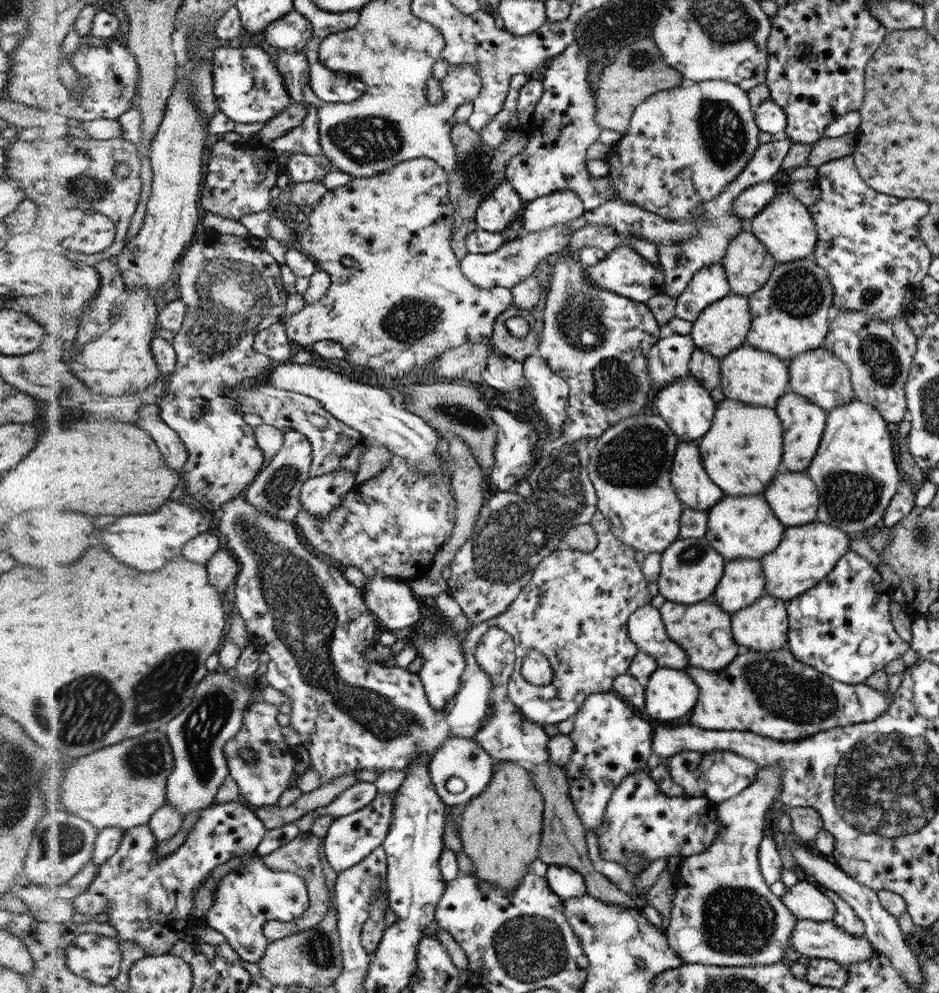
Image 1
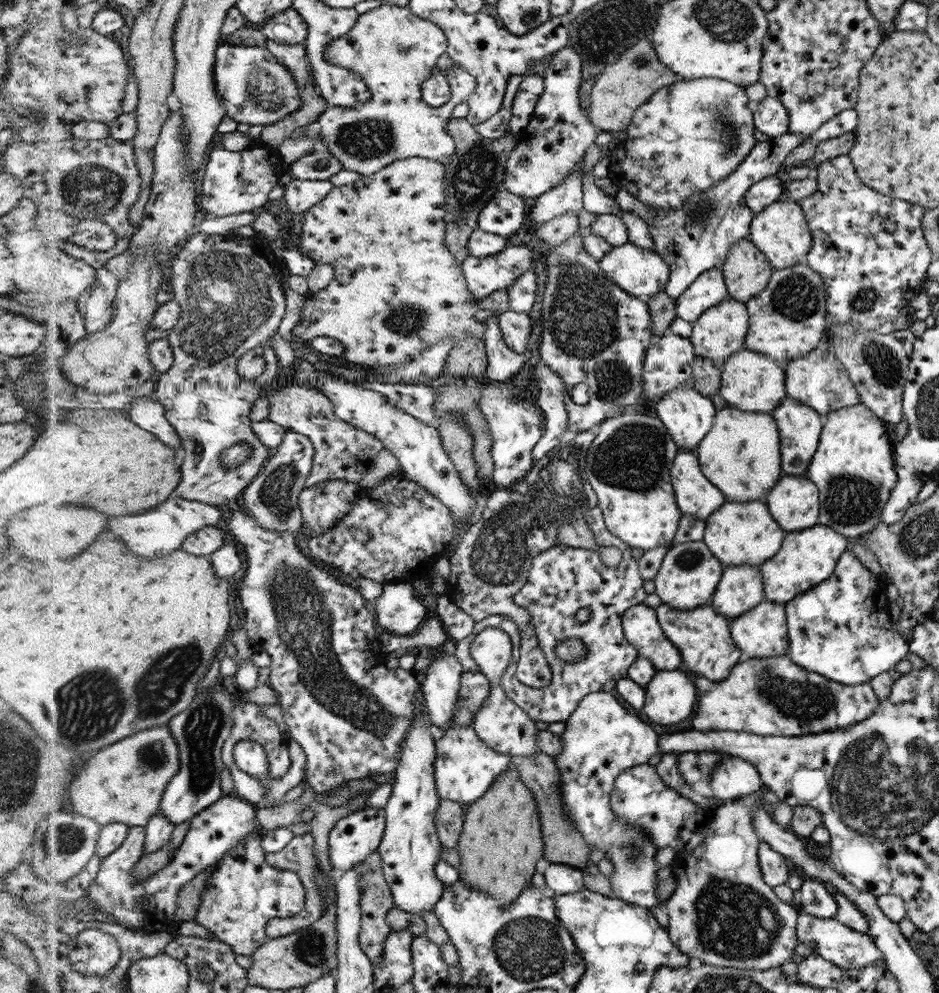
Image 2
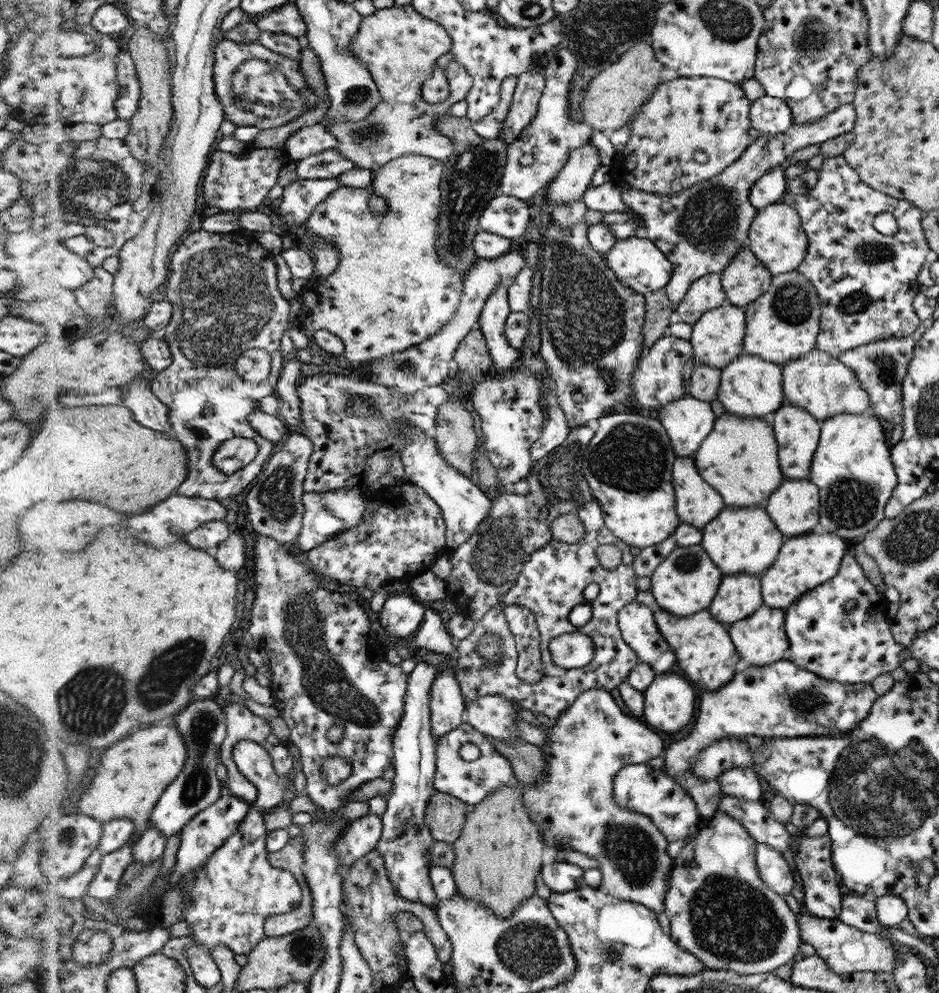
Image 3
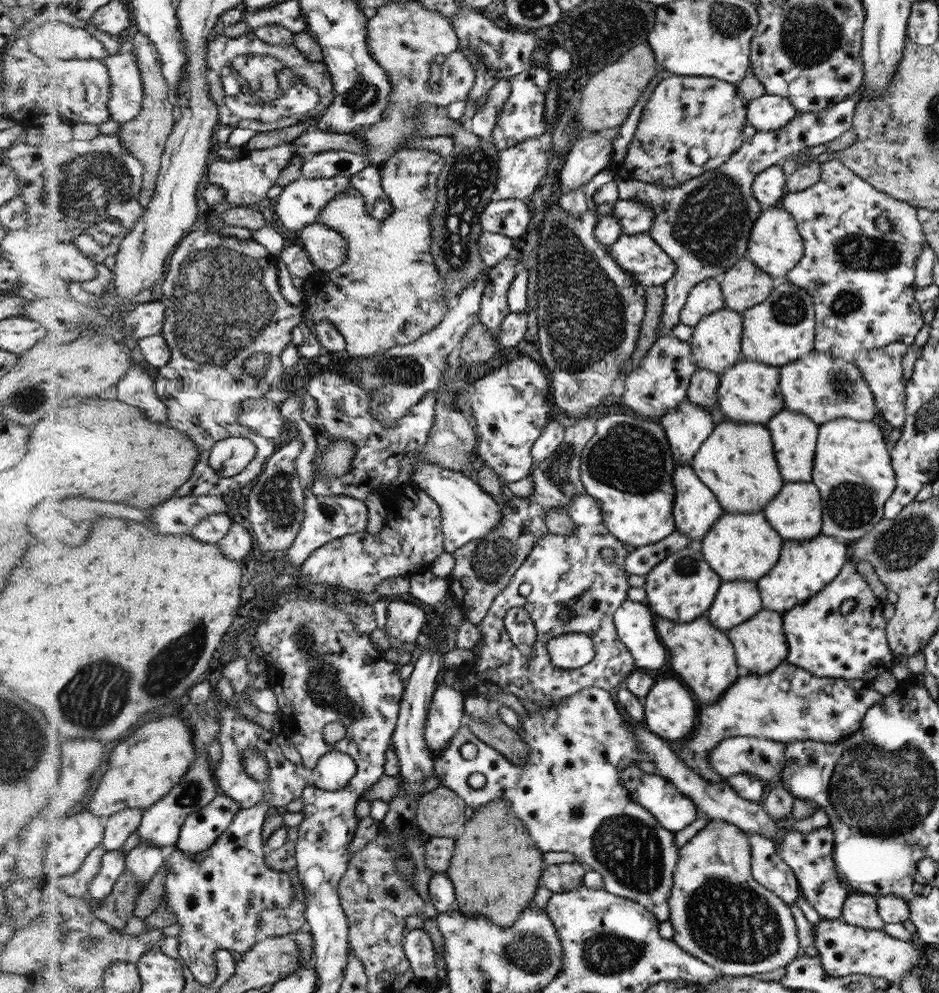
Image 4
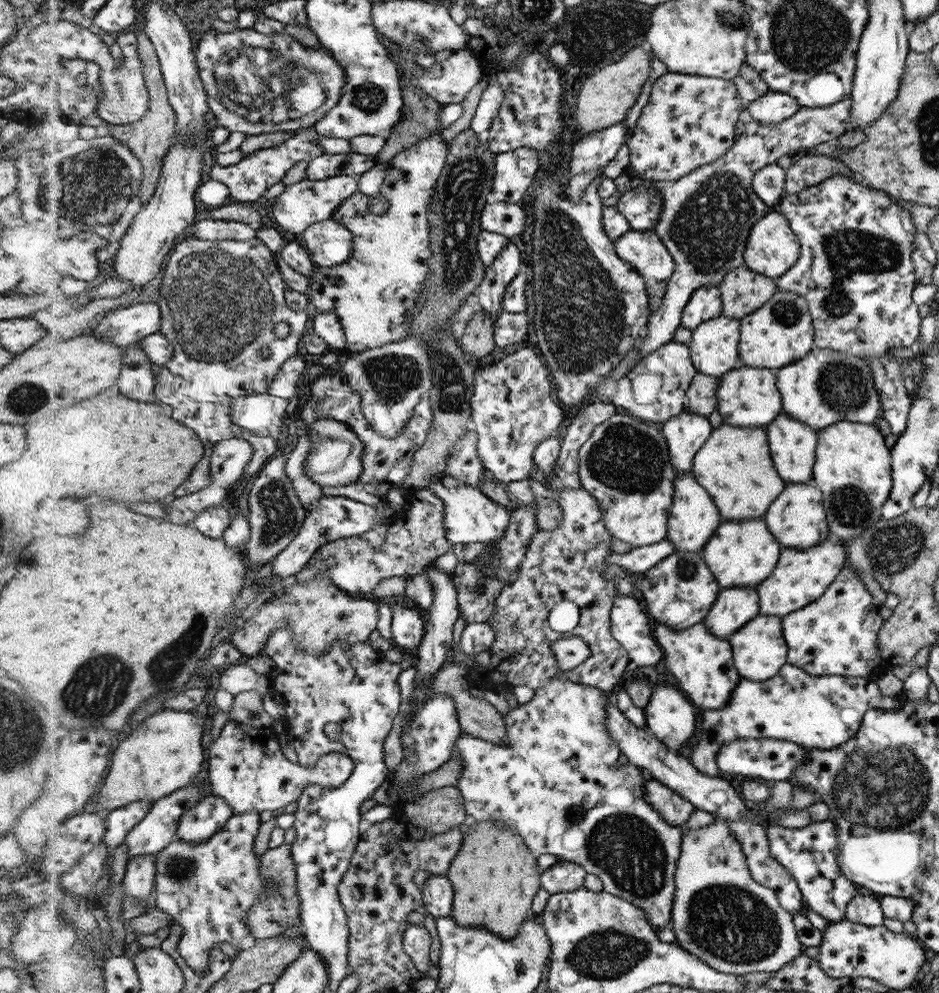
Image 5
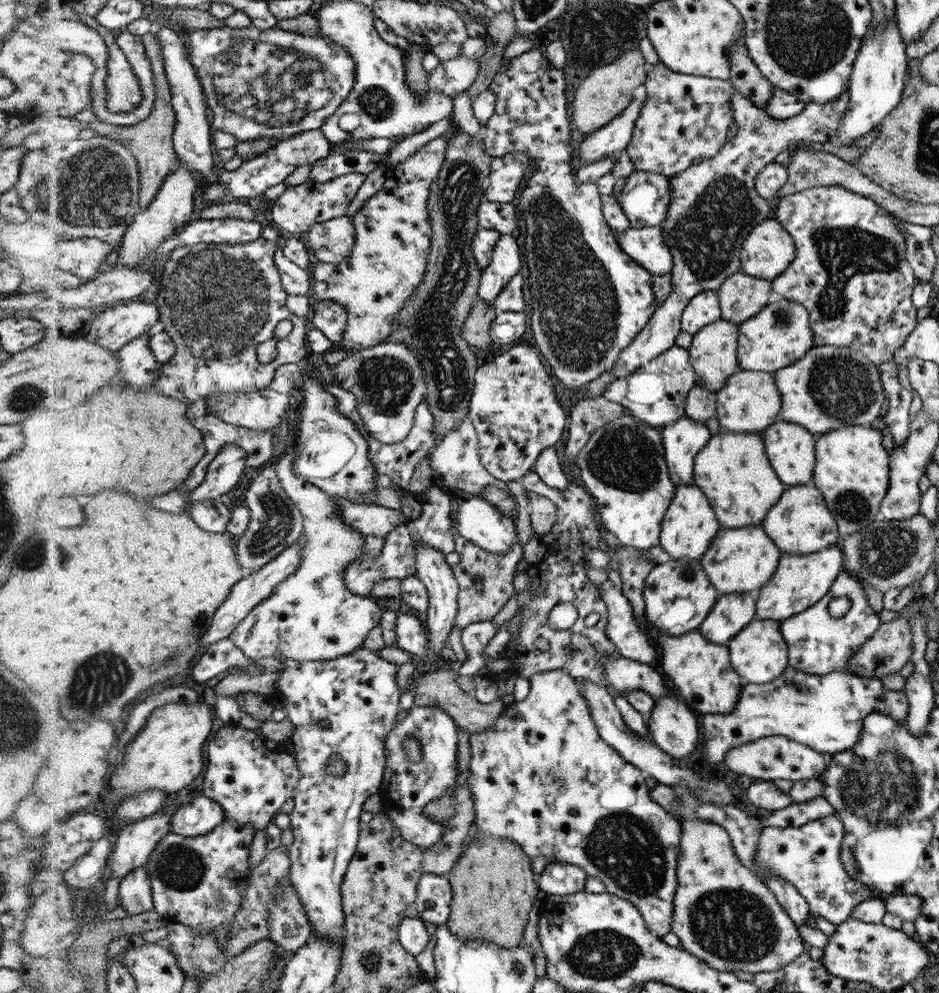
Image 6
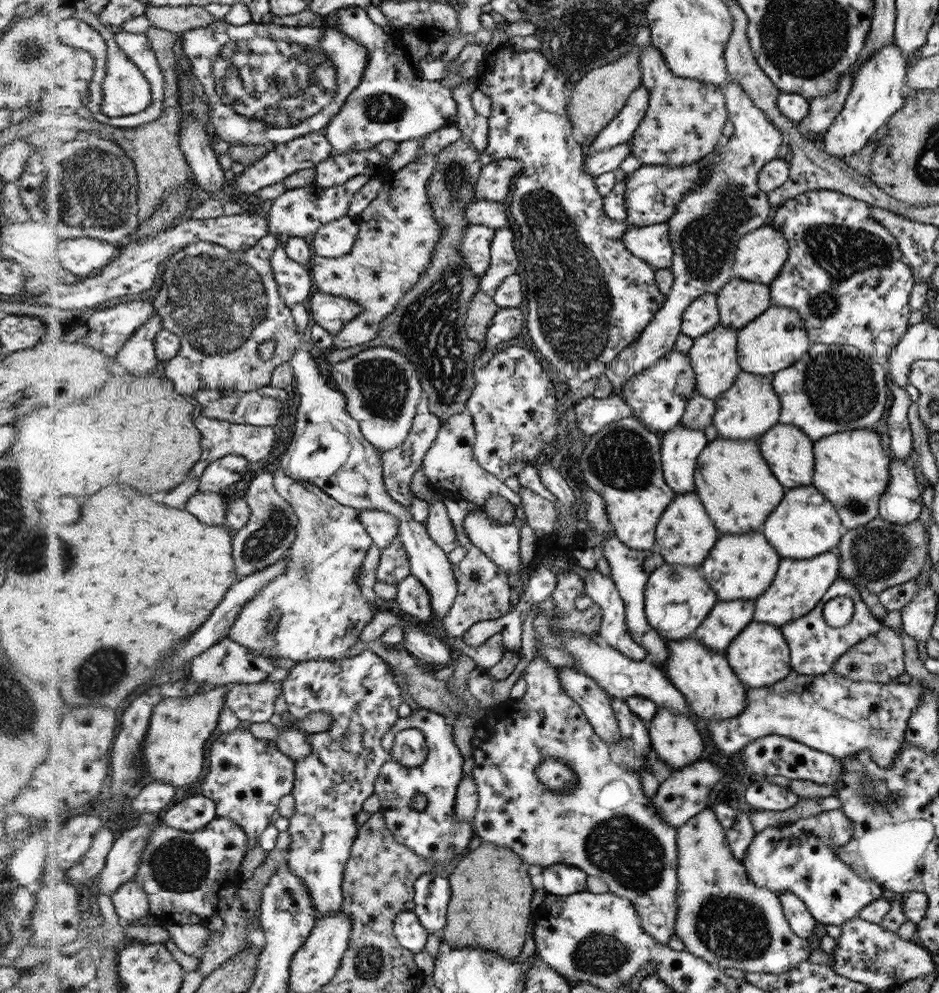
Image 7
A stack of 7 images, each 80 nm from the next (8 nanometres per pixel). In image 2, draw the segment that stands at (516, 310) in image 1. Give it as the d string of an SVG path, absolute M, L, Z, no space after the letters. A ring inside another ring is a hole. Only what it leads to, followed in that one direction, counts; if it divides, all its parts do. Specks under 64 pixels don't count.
M509 308L499 314L497 323L505 346L520 354L526 352L533 327L528 313L516 312Z

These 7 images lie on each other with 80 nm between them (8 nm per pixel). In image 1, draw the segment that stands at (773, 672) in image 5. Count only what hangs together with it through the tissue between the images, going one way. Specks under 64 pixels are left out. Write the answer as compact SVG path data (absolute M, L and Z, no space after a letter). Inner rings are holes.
M764 594L754 604L746 609L738 610L732 615L732 634L734 640L744 649L772 652L786 647L788 619L786 618L786 604L784 599L774 595Z

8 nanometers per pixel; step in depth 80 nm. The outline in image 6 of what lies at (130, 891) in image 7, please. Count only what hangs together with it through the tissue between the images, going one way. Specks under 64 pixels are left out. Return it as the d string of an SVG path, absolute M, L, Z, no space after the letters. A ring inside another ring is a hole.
M148 865L134 870L121 881L119 899L120 906L130 917L155 909L154 888Z

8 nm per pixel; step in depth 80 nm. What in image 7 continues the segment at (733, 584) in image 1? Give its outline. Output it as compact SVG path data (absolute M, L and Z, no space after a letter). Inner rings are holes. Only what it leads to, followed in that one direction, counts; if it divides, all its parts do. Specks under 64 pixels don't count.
M747 600L718 601L692 637L712 650L724 652L754 620L755 603Z

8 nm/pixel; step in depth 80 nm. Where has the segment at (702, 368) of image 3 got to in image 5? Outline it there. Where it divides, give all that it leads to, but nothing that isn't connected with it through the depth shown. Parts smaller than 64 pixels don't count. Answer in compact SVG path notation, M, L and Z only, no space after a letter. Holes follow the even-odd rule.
M697 372L691 388L687 391L686 411L692 414L709 417L717 410L717 387L719 381L716 377Z

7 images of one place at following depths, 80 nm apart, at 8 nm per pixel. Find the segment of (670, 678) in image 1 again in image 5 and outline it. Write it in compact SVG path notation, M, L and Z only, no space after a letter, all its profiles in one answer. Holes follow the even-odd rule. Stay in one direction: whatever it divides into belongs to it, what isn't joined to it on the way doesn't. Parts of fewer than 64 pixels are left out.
M671 685L653 687L646 711L646 728L671 751L680 748L694 736L696 710L680 689Z

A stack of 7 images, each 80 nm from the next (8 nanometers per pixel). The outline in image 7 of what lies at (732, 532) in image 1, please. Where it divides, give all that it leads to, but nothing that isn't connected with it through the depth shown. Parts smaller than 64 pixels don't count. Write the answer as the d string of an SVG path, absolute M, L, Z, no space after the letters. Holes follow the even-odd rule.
M750 532L720 536L710 556L702 562L700 570L715 590L718 601L742 599L754 602L770 588L779 564L779 551L771 545L768 538L764 538L762 532Z

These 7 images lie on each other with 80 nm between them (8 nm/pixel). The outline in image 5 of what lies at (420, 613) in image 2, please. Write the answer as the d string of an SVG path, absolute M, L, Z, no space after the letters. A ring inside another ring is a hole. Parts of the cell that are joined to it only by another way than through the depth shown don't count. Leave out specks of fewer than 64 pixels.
M393 605L391 606L392 612L392 623L391 623L391 631L392 631L392 639L395 640L400 649L410 649L417 650L420 646L420 643L423 641L422 636L424 636L424 622L422 622L422 616L420 616L420 612L416 609L412 609L410 607L404 607L401 605Z

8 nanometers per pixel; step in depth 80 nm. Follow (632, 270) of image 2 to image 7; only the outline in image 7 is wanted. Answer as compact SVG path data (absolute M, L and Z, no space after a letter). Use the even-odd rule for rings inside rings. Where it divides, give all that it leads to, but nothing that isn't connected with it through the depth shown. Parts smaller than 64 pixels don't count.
M667 223L628 228L623 242L636 258L644 259L655 270L670 268L673 248L668 238Z

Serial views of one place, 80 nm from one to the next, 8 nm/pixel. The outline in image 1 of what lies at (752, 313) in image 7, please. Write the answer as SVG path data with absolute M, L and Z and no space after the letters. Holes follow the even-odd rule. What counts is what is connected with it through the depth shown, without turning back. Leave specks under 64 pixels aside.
M748 227L730 242L721 262L727 271L731 292L745 297L762 289L777 265L764 242Z

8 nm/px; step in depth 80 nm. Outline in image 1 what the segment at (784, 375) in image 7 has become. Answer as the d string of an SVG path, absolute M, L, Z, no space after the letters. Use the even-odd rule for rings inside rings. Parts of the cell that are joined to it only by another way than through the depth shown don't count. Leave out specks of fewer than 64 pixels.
M820 347L807 353L799 354L790 360L791 386L794 394L800 394L808 400L820 405L820 408L830 412L842 405L851 404L855 400L854 383L851 381L851 369L832 351Z

